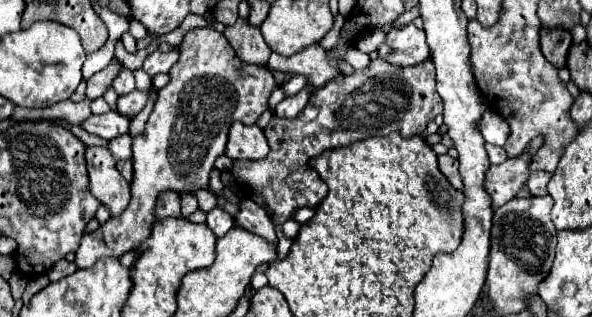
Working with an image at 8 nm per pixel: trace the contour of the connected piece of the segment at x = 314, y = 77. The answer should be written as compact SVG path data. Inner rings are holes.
M313 44L305 48L305 52L299 52L297 56L277 56L277 52L271 54L269 58L269 68L283 70L283 72L293 72L293 74L305 74L307 82L317 90L323 84L327 84L331 78L339 76L337 64L341 60L331 60L327 58L327 52L319 48L319 44Z

